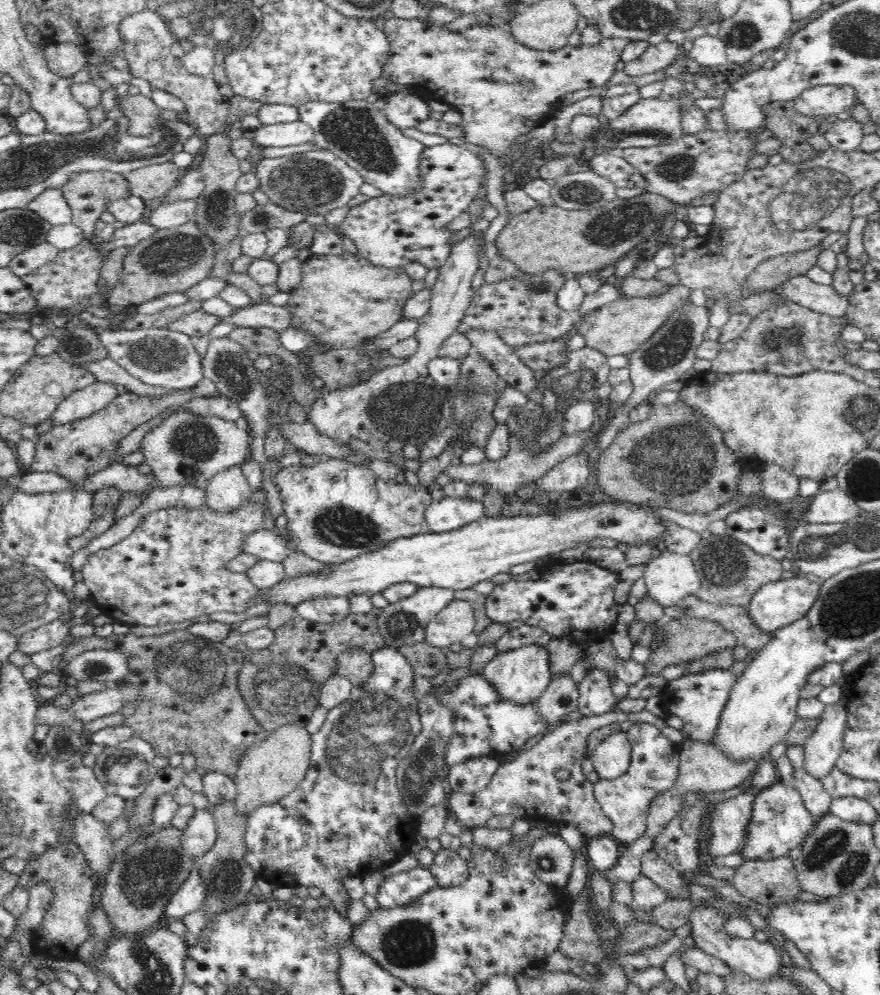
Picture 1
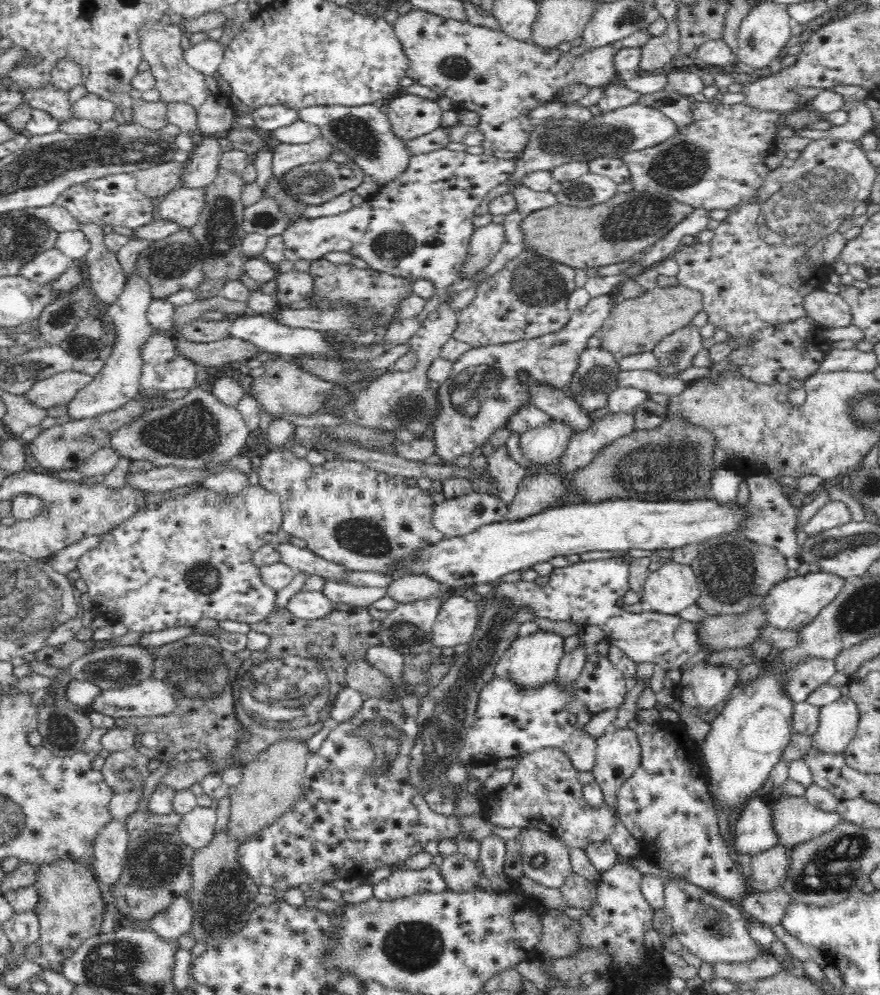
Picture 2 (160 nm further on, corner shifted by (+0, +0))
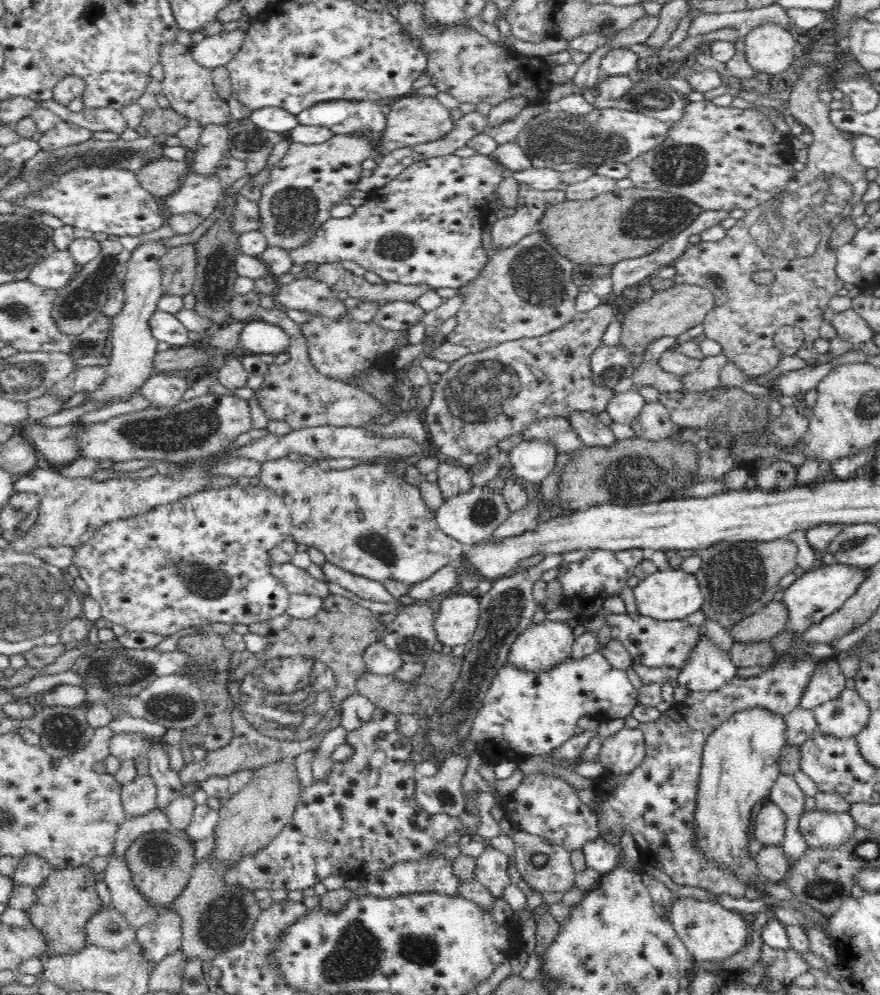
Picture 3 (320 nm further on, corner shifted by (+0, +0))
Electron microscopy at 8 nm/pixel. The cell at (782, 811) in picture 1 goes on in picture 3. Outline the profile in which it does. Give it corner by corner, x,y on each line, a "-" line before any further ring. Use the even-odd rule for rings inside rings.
806,810
799,821
800,835
808,847
838,847
854,834
856,828
849,811

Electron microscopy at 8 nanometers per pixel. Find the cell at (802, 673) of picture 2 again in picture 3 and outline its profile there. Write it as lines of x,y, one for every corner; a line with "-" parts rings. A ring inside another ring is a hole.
785,653
782,658
770,664
769,670
751,678
736,677
727,686
712,693
690,693
682,702
674,703
670,710
661,714
655,722
642,723
639,729
645,737
645,758
642,765
629,776
620,779
605,780
602,776
600,784
600,802
598,803
598,822
601,827
600,837
605,834
614,835
620,840
622,832
628,830
633,833
642,864
657,868
665,872
678,885
689,885
709,890
718,896
728,895
734,898
744,898
746,883
740,879
732,866
720,862
712,862
707,851
699,845
697,839
696,801
700,784
700,764
704,752
704,744
708,736
720,726
726,718
730,718
736,711
749,707
768,707
777,714
788,715
796,710
802,701
804,692
814,678
820,664
826,660
815,661
810,658
796,656
791,658

